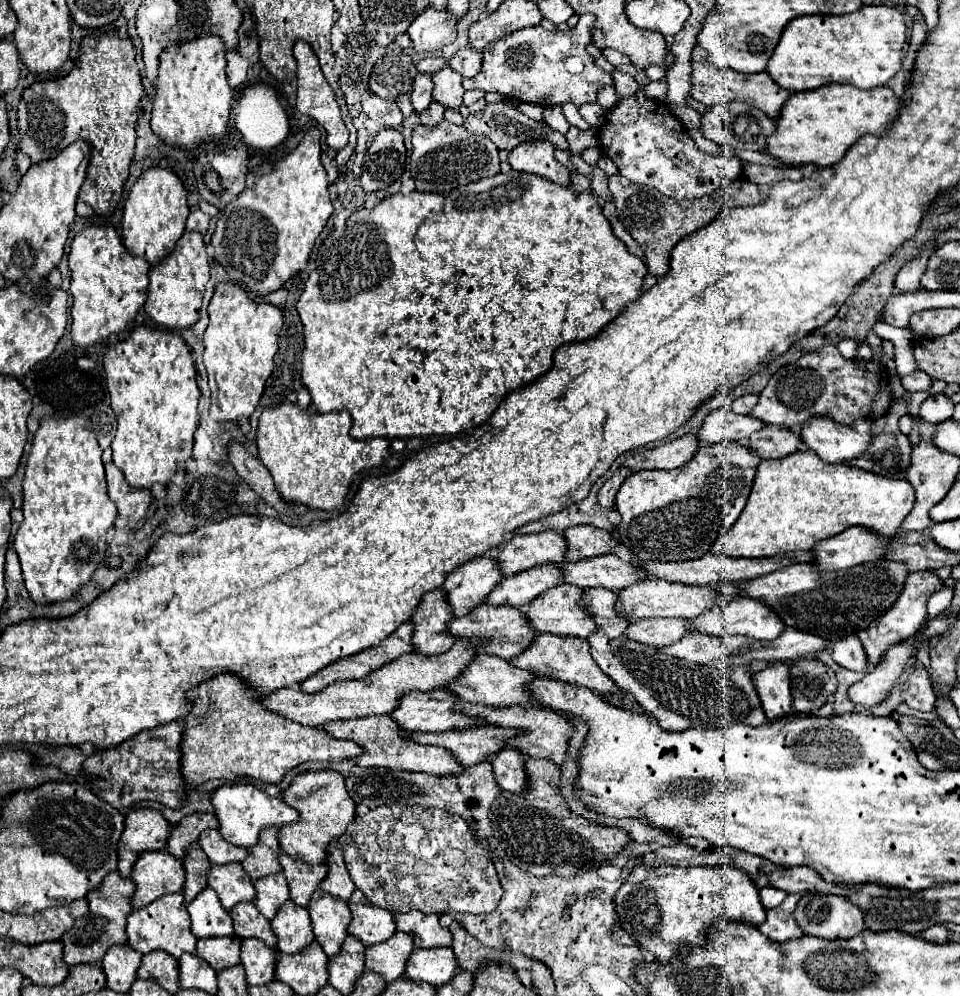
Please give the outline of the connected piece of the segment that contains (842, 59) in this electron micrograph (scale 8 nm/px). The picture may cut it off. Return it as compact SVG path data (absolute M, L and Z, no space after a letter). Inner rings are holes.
M864 5L846 15L802 15L782 31L778 47L768 61L772 79L796 93L818 89L828 83L872 89L886 85L902 67L902 47L906 43L904 15L888 5Z

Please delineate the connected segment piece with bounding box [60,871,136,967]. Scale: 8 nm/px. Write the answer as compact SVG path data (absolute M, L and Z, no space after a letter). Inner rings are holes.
M118 871L110 873L102 885L88 895L90 903L90 913L86 917L80 917L70 931L62 935L64 943L64 961L72 965L80 963L100 963L100 959L106 955L106 951L112 945L124 945L128 941L126 937L126 919L134 911L132 907L132 893L134 893L134 883L132 879L120 877Z

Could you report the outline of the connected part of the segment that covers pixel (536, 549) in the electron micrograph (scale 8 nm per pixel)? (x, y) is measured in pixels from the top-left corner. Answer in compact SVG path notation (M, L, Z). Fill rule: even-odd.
M542 531L534 535L514 535L498 553L504 575L516 575L544 563L564 563L566 539L558 531Z

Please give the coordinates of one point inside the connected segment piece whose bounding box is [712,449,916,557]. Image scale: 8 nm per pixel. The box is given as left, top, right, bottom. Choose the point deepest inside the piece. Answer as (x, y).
(796, 500)

